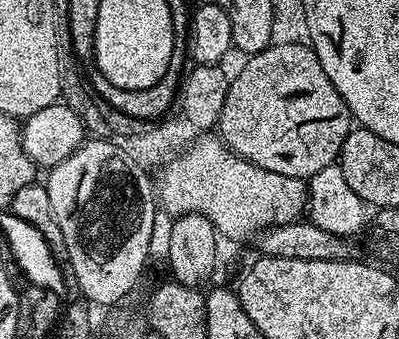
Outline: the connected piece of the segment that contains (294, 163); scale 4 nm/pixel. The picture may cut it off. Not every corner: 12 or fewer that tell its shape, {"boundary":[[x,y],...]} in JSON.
{"boundary":[[279,42],[229,81],[218,134],[309,180],[354,119],[311,45]]}

